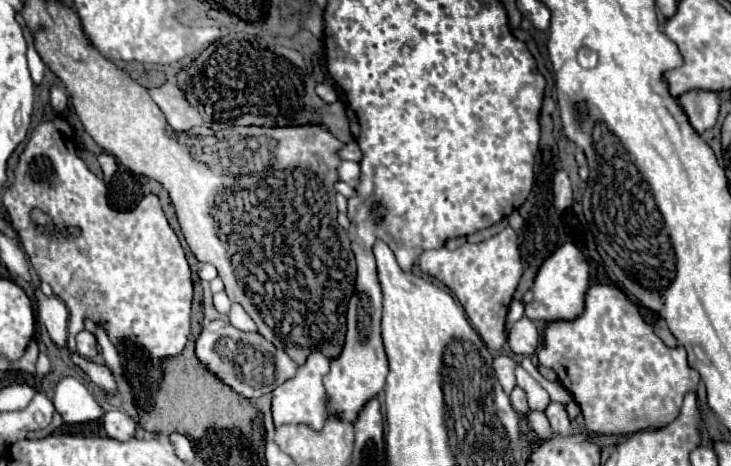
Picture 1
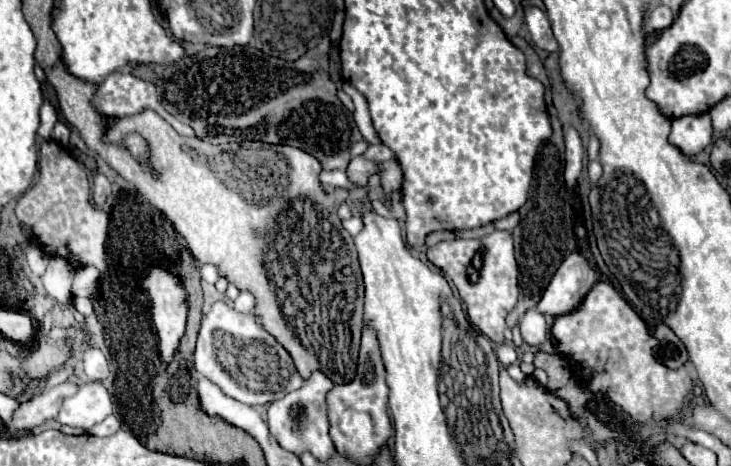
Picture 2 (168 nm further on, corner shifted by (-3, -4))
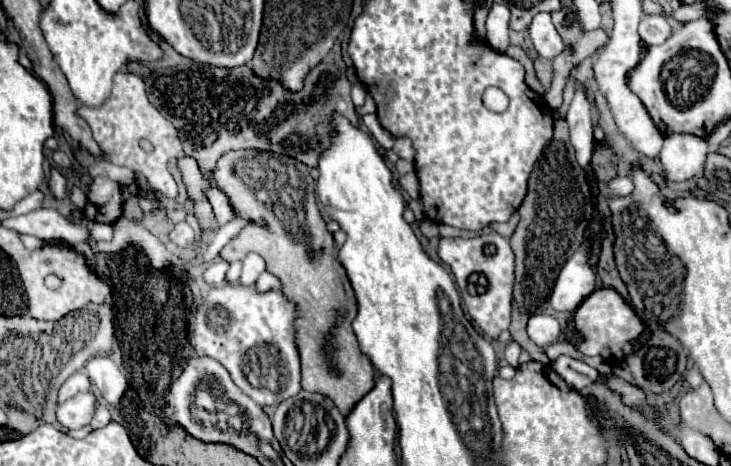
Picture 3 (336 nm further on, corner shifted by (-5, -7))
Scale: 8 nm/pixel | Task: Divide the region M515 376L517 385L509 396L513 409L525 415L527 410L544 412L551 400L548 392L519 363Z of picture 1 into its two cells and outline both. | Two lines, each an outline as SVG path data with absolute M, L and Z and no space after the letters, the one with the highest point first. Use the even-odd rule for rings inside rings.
M519 363L515 369L515 376L517 385L525 391L528 410L544 412L551 400L548 392Z
M515 385L509 398L513 409L526 415L528 408L524 389L521 389L518 385Z

